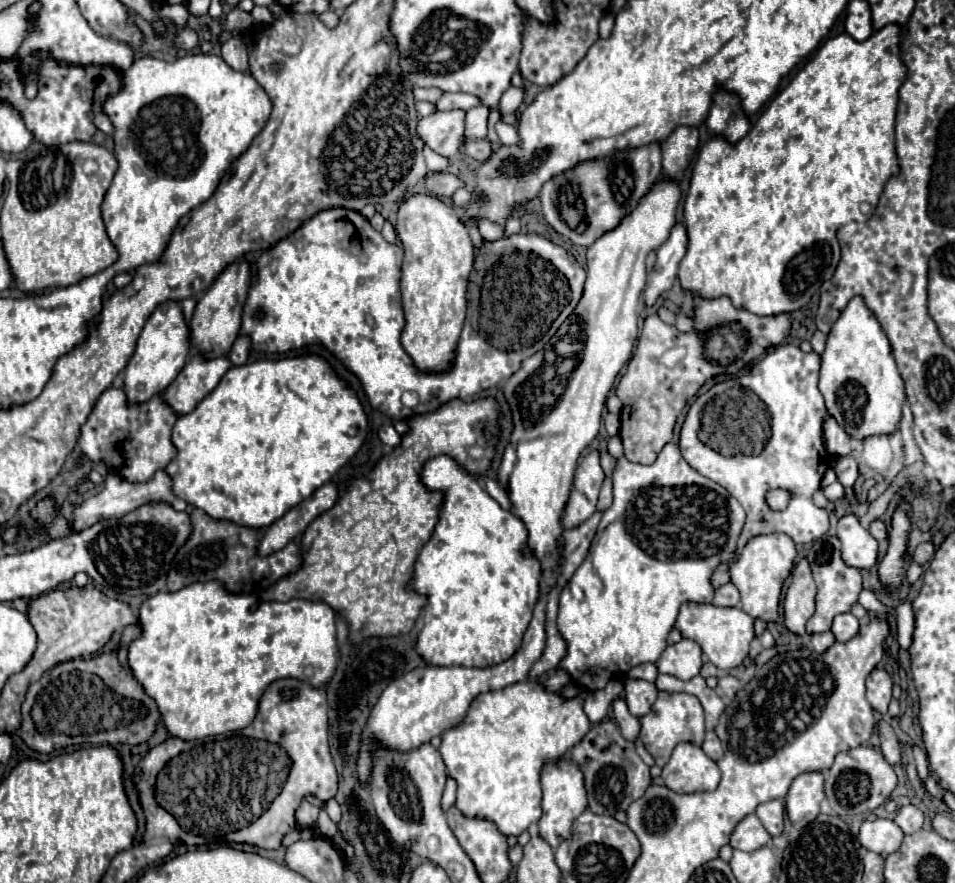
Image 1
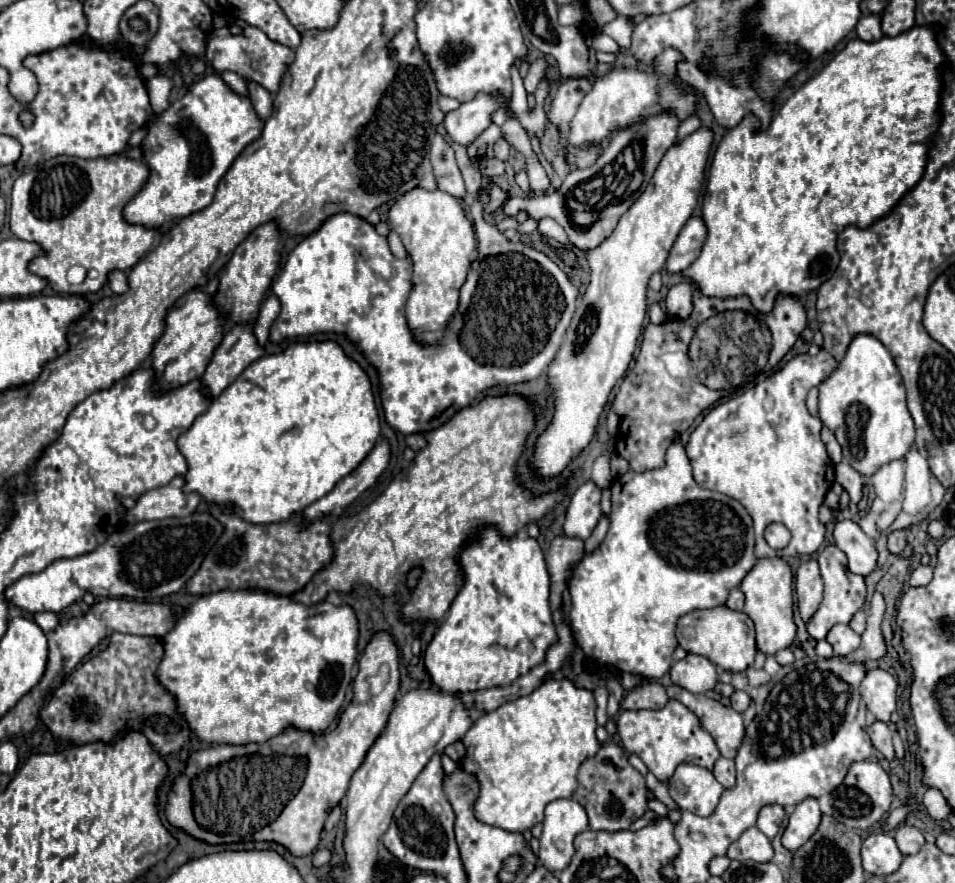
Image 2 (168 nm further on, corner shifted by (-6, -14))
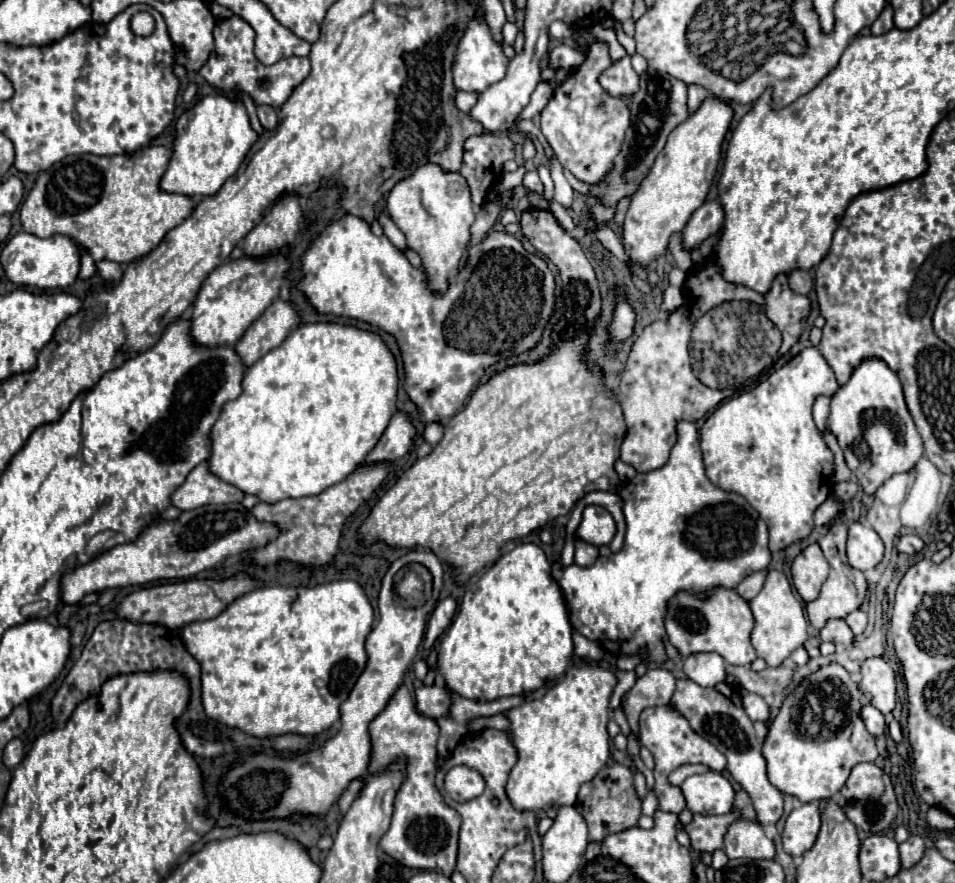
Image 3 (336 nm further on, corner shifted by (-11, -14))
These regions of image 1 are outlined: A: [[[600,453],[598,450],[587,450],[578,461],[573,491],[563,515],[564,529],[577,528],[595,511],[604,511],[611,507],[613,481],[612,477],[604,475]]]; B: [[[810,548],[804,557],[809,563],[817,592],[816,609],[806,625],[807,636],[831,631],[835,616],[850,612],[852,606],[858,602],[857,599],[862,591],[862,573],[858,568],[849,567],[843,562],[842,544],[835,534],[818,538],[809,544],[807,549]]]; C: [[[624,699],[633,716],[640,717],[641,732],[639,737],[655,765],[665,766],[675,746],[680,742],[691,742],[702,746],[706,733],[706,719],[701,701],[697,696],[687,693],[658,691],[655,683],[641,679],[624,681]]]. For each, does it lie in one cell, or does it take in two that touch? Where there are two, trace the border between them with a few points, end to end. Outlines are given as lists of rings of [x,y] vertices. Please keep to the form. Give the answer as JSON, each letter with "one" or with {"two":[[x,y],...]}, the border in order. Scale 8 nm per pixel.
{"A":{"two":[[605,476],[597,496],[596,510]]},"B":"one","C":{"two":[[658,691],[648,712],[640,717]]}}

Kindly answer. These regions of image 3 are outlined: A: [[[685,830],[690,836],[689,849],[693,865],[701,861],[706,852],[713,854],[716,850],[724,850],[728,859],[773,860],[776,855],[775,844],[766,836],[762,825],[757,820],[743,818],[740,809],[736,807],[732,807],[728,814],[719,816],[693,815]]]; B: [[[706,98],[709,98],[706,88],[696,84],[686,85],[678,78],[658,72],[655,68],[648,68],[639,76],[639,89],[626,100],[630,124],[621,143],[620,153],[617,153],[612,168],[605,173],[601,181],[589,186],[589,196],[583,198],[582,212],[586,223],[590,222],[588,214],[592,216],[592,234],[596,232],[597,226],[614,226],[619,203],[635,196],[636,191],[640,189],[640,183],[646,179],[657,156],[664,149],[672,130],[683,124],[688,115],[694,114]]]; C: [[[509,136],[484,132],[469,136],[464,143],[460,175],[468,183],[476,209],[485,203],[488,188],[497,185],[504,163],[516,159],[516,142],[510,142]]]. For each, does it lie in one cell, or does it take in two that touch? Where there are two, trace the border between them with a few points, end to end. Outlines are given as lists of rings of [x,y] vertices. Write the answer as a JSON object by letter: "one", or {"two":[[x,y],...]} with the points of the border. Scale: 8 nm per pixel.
{"A":{"two":[[742,818],[737,819],[727,828],[723,838],[723,849]]},"B":{"two":[[687,85],[686,106],[689,114]]},"C":"one"}

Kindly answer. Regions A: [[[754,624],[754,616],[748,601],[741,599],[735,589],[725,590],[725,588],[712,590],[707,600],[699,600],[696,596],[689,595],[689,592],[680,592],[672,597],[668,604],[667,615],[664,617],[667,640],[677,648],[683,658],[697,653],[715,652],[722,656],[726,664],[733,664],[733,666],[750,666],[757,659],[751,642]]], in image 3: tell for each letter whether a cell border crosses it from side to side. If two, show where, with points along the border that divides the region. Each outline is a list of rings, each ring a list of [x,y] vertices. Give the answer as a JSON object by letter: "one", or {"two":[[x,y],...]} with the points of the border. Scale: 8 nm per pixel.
{"A":"one"}

